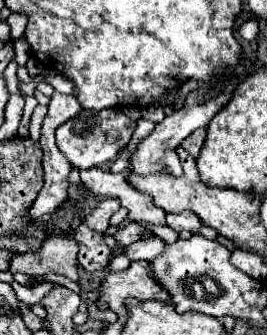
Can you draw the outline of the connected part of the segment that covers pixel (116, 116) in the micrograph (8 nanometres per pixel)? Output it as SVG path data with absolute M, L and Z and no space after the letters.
M81 109L79 115L57 127L57 147L77 169L101 167L107 161L115 159L121 153L121 149L127 147L135 127L137 123L131 121L121 109L101 109L101 111Z

